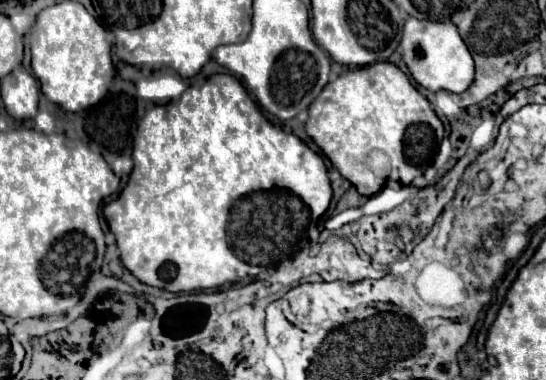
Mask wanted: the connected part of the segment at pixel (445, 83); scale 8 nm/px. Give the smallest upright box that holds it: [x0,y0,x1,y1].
[400,18,474,94]

